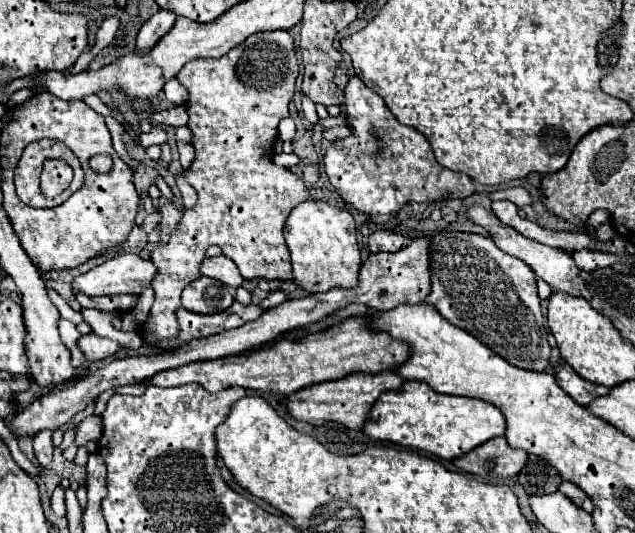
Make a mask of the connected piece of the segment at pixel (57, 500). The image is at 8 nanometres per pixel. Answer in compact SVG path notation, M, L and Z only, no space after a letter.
M56 486L52 492L52 510L56 516L66 516L66 506L64 506L64 488Z

